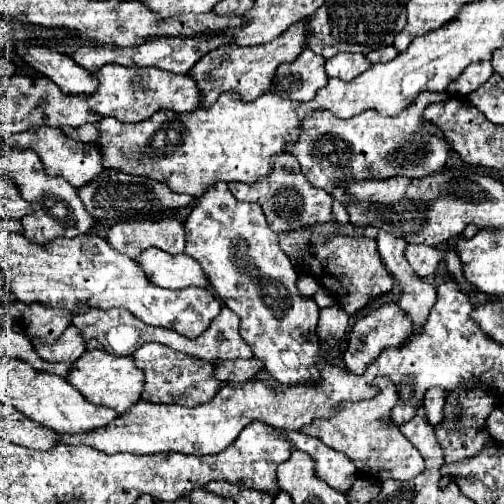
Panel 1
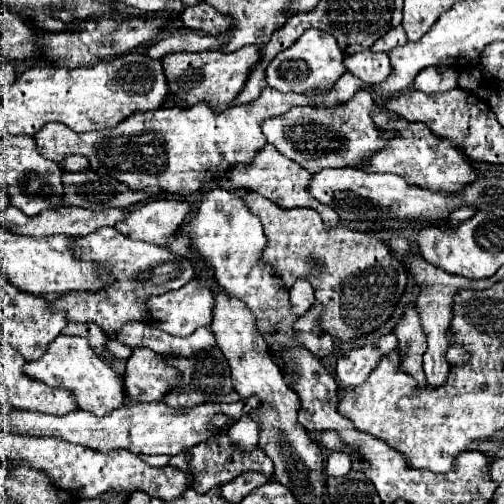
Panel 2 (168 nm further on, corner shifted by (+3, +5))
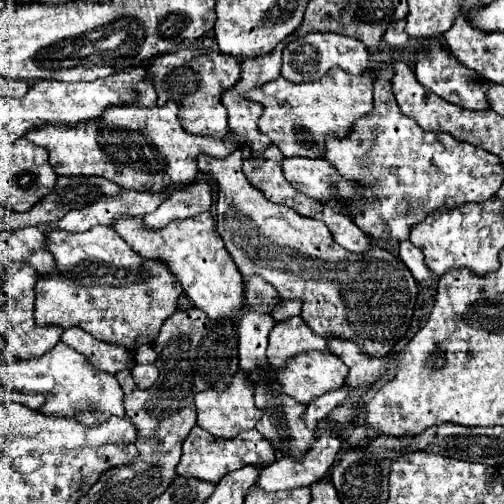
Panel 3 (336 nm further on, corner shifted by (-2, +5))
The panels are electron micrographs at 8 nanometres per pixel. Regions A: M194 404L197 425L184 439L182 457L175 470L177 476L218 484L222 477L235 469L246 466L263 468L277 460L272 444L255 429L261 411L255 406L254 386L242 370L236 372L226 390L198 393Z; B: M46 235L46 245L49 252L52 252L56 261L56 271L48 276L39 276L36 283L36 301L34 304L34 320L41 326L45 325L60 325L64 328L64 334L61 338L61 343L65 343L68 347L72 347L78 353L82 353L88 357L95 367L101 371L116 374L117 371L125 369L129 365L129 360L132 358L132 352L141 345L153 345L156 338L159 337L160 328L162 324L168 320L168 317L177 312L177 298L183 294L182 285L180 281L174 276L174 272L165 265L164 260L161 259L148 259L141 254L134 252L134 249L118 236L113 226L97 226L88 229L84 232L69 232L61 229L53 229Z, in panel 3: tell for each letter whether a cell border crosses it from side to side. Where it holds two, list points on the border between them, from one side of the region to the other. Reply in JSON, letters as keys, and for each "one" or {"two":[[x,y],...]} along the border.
{"A":{"two":[[197,425],[215,436],[225,438],[234,436],[243,430],[254,428]]},"B":{"two":[[65,329],[69,326],[79,327],[95,338],[120,344],[131,353]]}}

